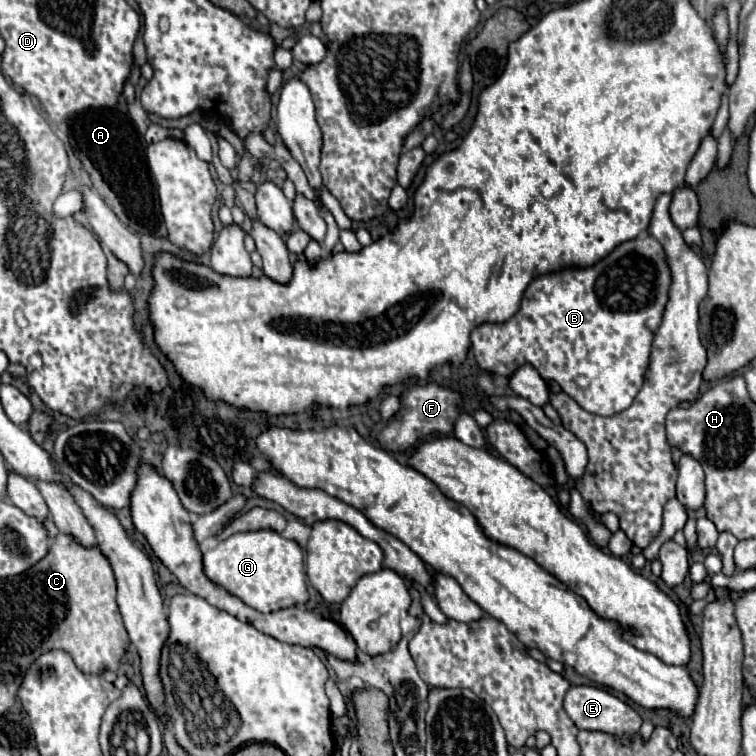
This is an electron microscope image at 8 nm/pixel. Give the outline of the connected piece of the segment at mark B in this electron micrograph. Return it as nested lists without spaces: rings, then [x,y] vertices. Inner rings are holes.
[[[640,234],[638,238],[616,246],[606,258],[592,266],[572,266],[536,276],[528,286],[528,292],[524,292],[520,310],[508,322],[486,322],[472,330],[470,340],[474,358],[482,370],[506,378],[520,366],[532,364],[544,380],[558,382],[584,410],[600,416],[618,414],[632,404],[644,384],[652,340],[662,322],[670,284],[672,274],[662,244],[650,234]]]

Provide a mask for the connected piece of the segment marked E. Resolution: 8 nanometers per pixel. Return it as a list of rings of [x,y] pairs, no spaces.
[[[570,686],[564,698],[564,710],[580,730],[596,730],[614,736],[620,744],[628,744],[642,726],[642,718],[626,702],[618,700],[604,688],[596,686]]]

